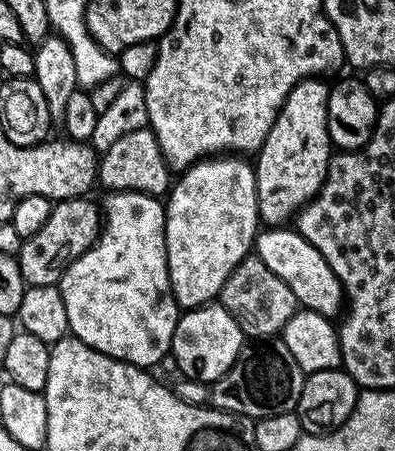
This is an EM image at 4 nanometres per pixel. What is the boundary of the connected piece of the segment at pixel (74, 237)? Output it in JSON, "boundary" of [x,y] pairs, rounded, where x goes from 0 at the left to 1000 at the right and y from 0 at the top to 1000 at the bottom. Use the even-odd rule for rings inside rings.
{"boundary":[[[230,437],[162,439],[134,455],[116,497],[86,514],[86,523],[58,530],[41,581],[61,614],[63,636],[137,634],[162,614],[162,605],[253,528],[258,466],[230,448]]]}

